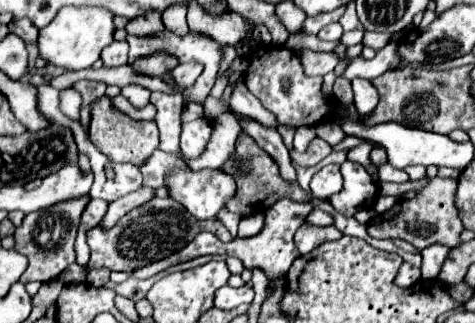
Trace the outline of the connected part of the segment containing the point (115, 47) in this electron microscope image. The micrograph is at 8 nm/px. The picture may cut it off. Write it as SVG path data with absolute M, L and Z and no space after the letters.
M112 42L110 46L106 46L102 50L102 60L104 60L106 68L126 64L128 62L128 46L126 46L126 42Z

